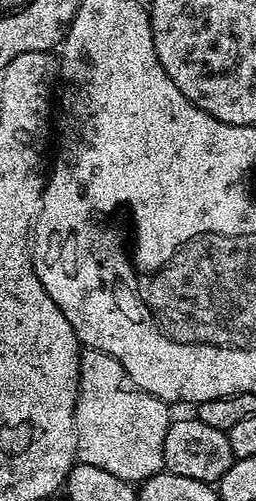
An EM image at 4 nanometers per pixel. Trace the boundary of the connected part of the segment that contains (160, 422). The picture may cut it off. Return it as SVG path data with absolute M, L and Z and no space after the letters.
M85 349L80 356L79 396L75 408L76 456L79 463L93 464L118 479L138 484L163 471L166 432L171 426L169 405L139 390L127 379L118 360L101 350Z

